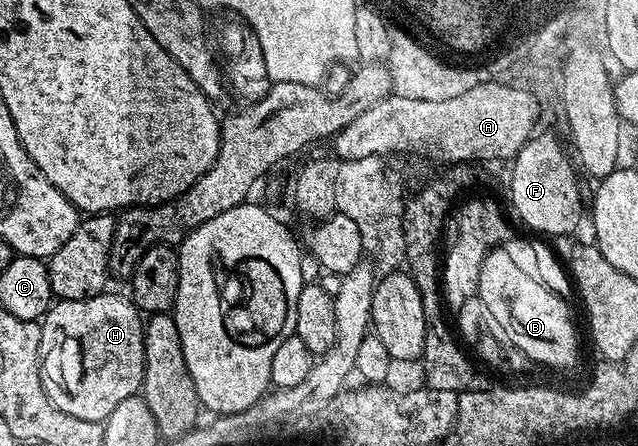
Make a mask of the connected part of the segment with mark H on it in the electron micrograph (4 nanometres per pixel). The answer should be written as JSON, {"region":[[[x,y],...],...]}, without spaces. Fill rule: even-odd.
{"region":[[[103,292],[82,299],[55,301],[41,319],[38,336],[40,384],[48,400],[52,400],[52,404],[56,404],[60,412],[68,412],[68,416],[76,416],[76,420],[105,423],[106,417],[112,412],[112,408],[116,408],[116,404],[120,404],[120,400],[133,398],[141,391],[146,363],[143,329],[143,315],[133,301],[126,296],[121,298],[118,294]],[[66,338],[74,342],[79,356],[82,357],[82,375],[79,376],[78,382],[66,382]]]}

